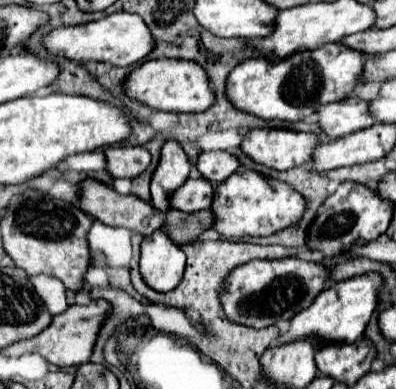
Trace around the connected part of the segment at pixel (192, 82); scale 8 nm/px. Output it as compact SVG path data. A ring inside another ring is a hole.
M150 59L128 77L128 95L146 105L174 113L202 113L216 103L216 93L202 65L186 59Z

